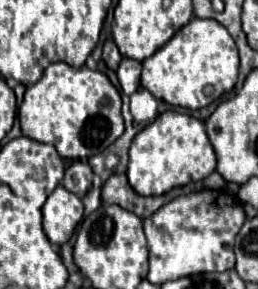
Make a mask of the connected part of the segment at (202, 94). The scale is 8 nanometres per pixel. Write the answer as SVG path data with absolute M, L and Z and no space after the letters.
M192 18L170 42L146 58L142 86L172 106L200 110L234 90L238 78L238 48L228 30L216 20Z

